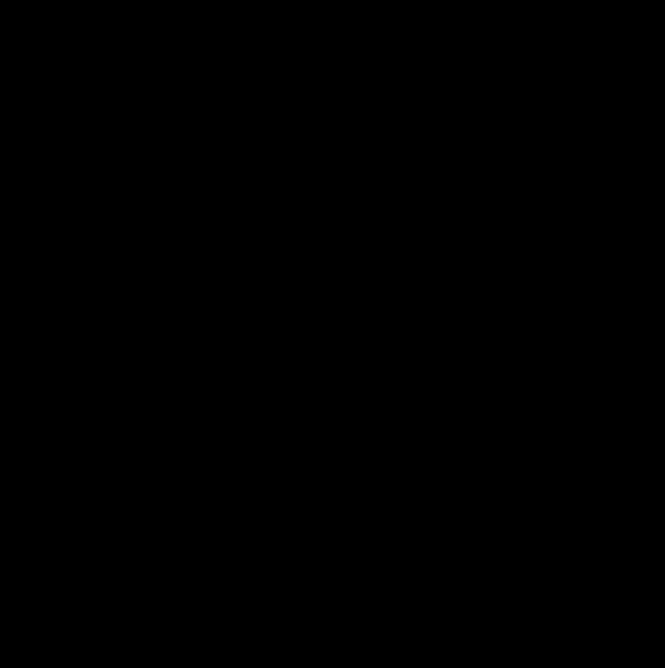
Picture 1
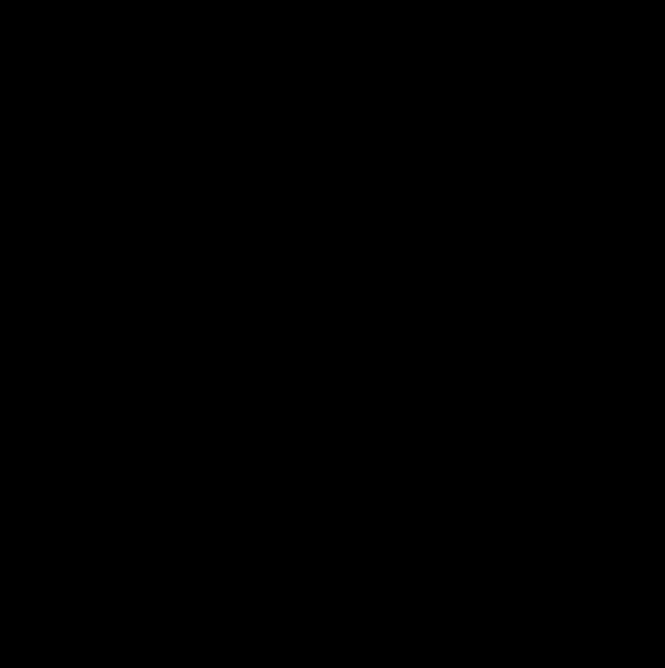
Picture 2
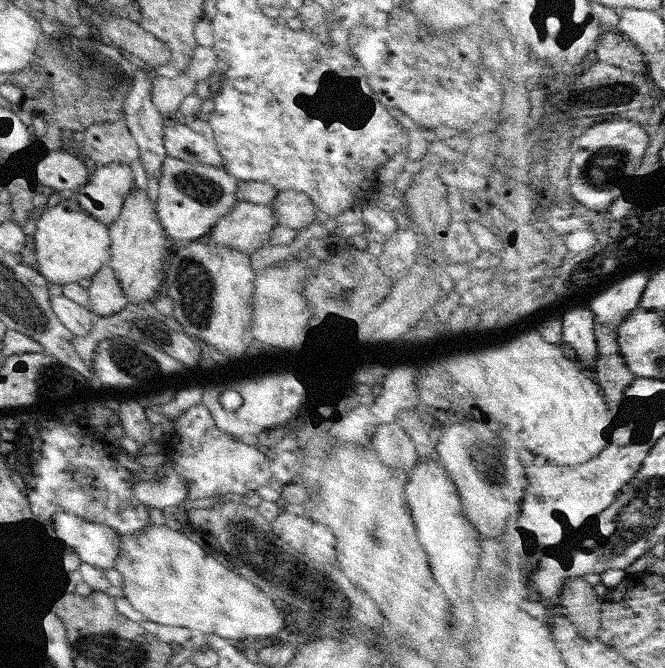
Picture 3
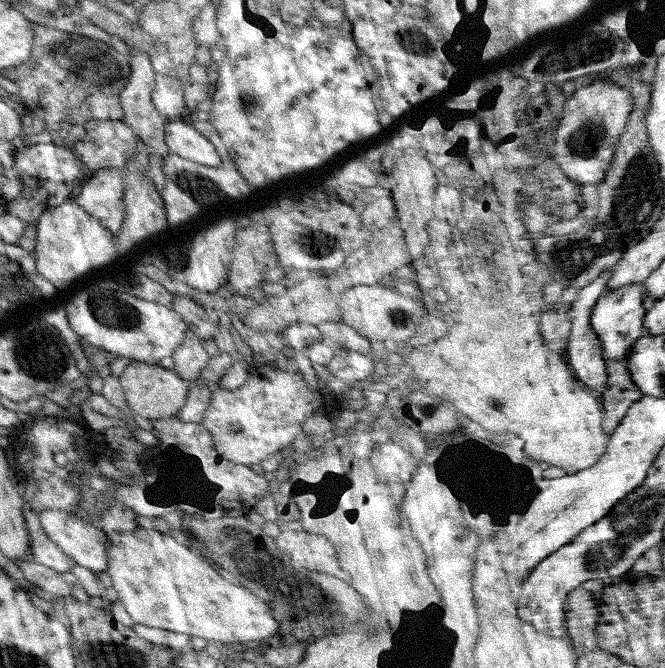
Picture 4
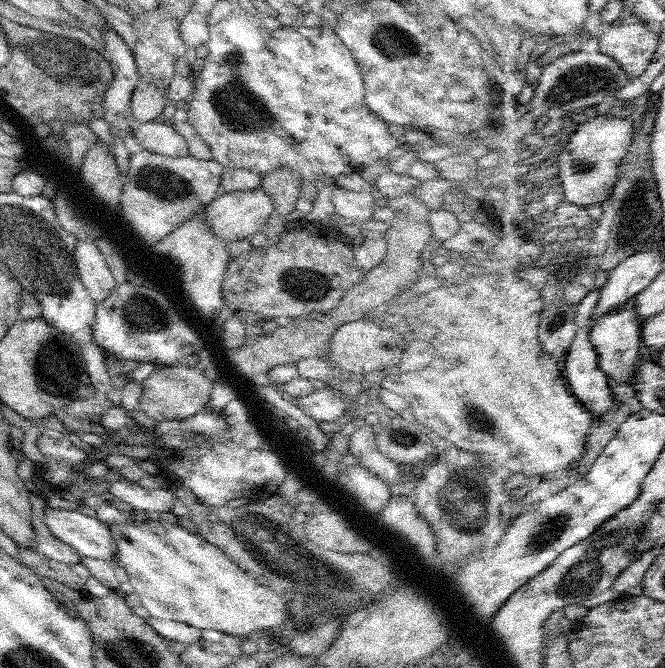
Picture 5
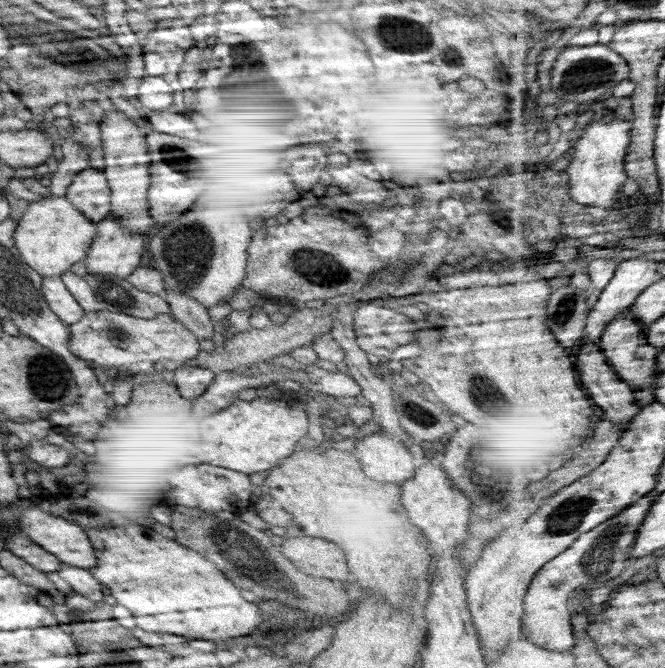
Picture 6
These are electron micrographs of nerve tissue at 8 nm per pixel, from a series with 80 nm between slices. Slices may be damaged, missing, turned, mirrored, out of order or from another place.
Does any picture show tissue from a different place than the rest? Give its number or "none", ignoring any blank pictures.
none

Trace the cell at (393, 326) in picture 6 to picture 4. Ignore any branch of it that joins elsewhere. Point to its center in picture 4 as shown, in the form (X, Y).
(381, 312)

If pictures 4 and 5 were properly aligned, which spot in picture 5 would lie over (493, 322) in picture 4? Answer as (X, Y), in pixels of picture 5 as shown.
(487, 341)

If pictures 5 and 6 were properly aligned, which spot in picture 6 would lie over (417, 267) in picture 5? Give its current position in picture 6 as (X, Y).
(431, 254)

